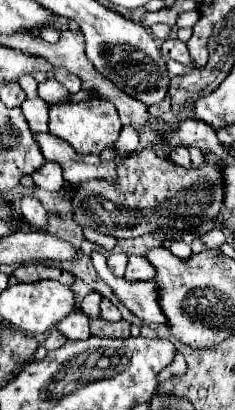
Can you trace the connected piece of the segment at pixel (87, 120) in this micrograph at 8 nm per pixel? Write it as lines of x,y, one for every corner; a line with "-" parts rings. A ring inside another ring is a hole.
88,100
88,102
66,102
66,104
54,104
50,106
50,134
66,140
76,152
80,154
90,154
96,152
100,154
104,148
112,148
118,134
120,134
120,118
116,108
108,104
106,100

